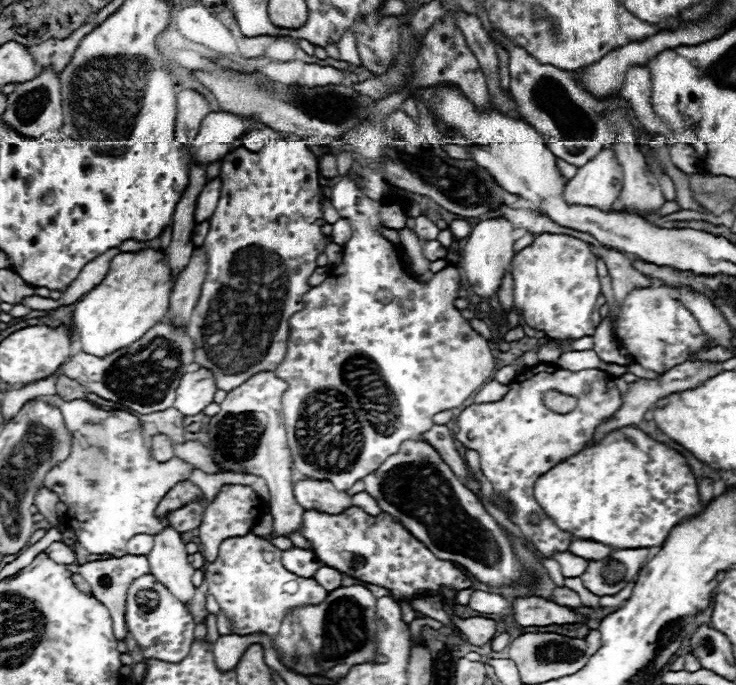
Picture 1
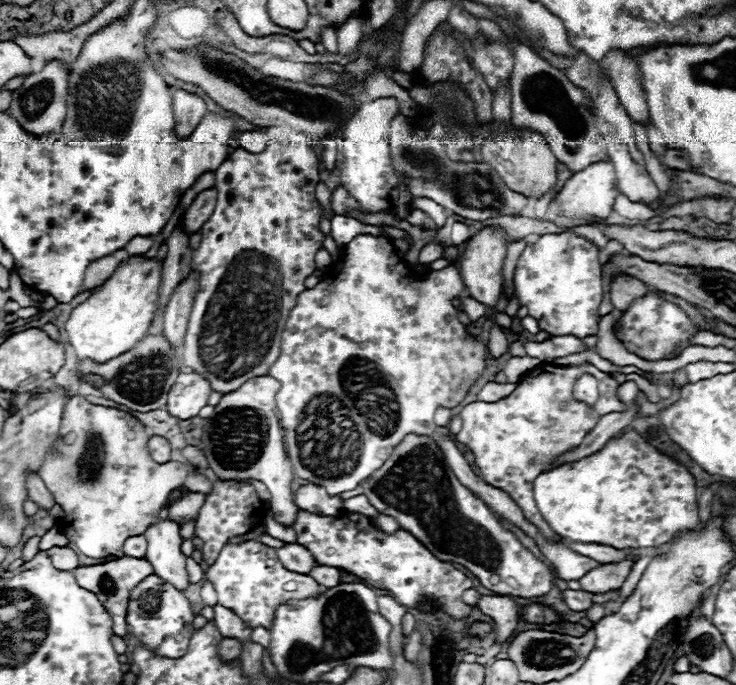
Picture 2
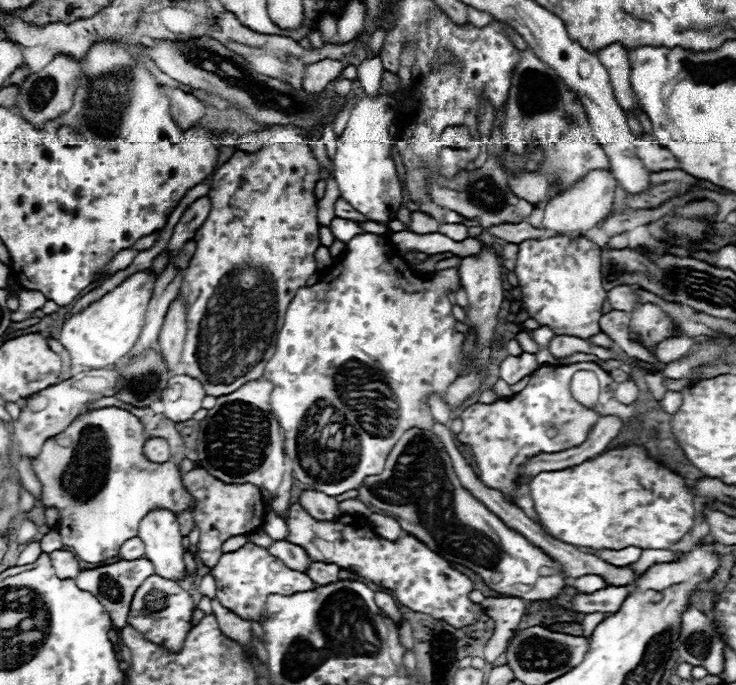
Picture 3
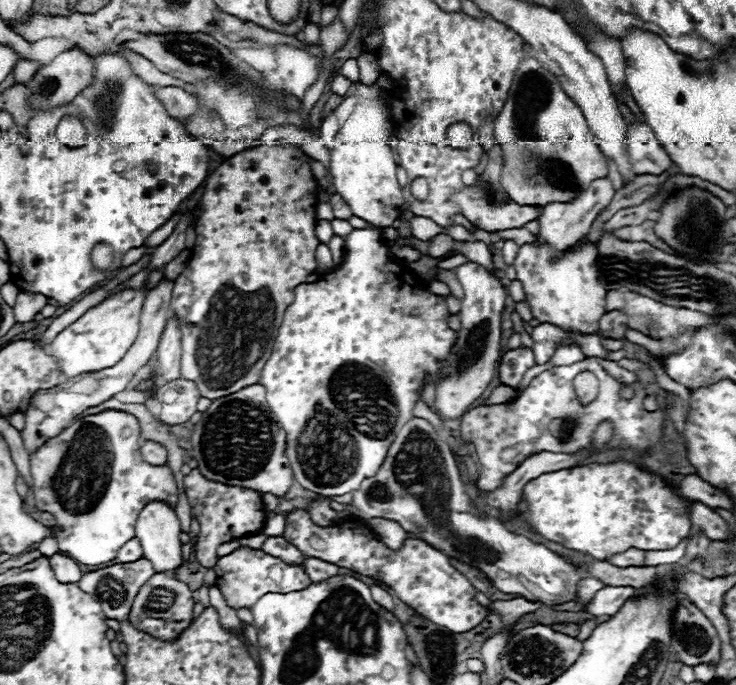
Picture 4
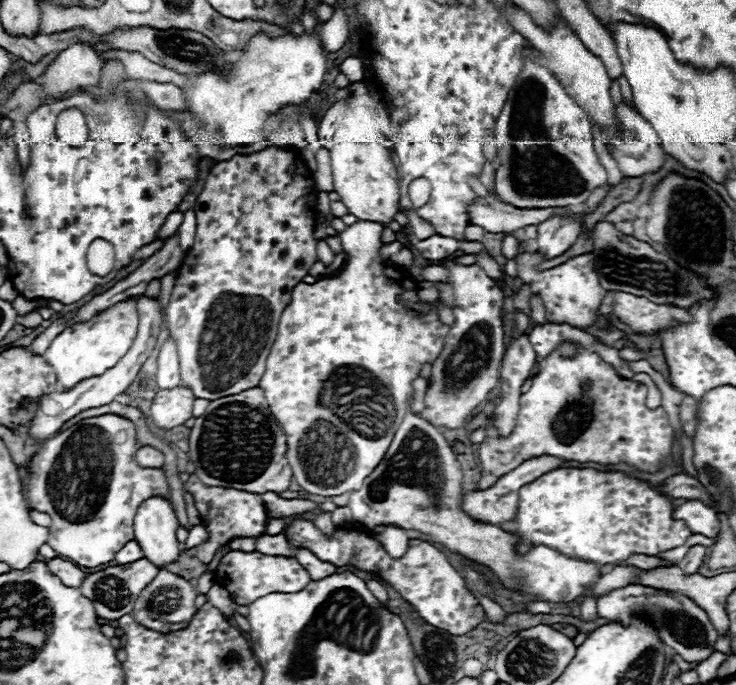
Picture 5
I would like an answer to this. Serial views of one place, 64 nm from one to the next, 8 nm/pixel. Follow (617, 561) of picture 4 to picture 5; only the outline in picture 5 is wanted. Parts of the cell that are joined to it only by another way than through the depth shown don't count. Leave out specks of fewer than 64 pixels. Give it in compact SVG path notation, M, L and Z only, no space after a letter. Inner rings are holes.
M632 554L622 566L636 566L636 568L650 570L650 568L656 568L656 566L672 566L672 564L658 560L658 558L652 558L652 556L646 556L646 554Z

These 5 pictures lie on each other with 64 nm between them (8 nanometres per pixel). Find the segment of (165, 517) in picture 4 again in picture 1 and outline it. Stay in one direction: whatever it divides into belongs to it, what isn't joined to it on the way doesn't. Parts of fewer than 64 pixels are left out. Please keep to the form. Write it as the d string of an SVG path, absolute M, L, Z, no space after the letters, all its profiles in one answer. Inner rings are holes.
M168 526L162 534L154 536L154 548L146 558L150 562L150 572L156 576L156 580L164 584L180 602L188 604L194 596L194 568L188 562L182 536Z

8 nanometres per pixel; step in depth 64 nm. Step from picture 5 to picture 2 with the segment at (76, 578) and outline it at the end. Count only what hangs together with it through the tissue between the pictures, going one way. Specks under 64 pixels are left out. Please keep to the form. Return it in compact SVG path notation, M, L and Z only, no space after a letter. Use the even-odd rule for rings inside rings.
M54 546L50 550L46 550L52 564L58 568L58 570L74 570L78 566L78 556L72 548L68 546Z

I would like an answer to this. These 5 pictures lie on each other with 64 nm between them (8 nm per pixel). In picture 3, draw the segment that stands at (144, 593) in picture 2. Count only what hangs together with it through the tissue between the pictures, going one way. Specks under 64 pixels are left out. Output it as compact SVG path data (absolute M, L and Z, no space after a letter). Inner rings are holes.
M152 574L152 578L146 578L130 604L130 612L128 612L128 624L138 630L140 634L144 634L146 640L172 650L172 652L180 652L186 640L186 634L192 628L192 612L194 612L194 602L190 598L190 594L186 590L182 590L178 586L178 582L160 578L156 574Z

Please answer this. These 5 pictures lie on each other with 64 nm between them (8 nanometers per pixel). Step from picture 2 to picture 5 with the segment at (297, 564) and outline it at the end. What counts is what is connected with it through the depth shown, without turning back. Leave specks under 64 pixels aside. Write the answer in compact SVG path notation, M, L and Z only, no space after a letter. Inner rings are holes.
M276 534L276 536L260 536L258 542L256 542L256 550L262 552L262 554L268 554L268 556L286 556L286 558L292 558L294 552L286 540L284 534Z

